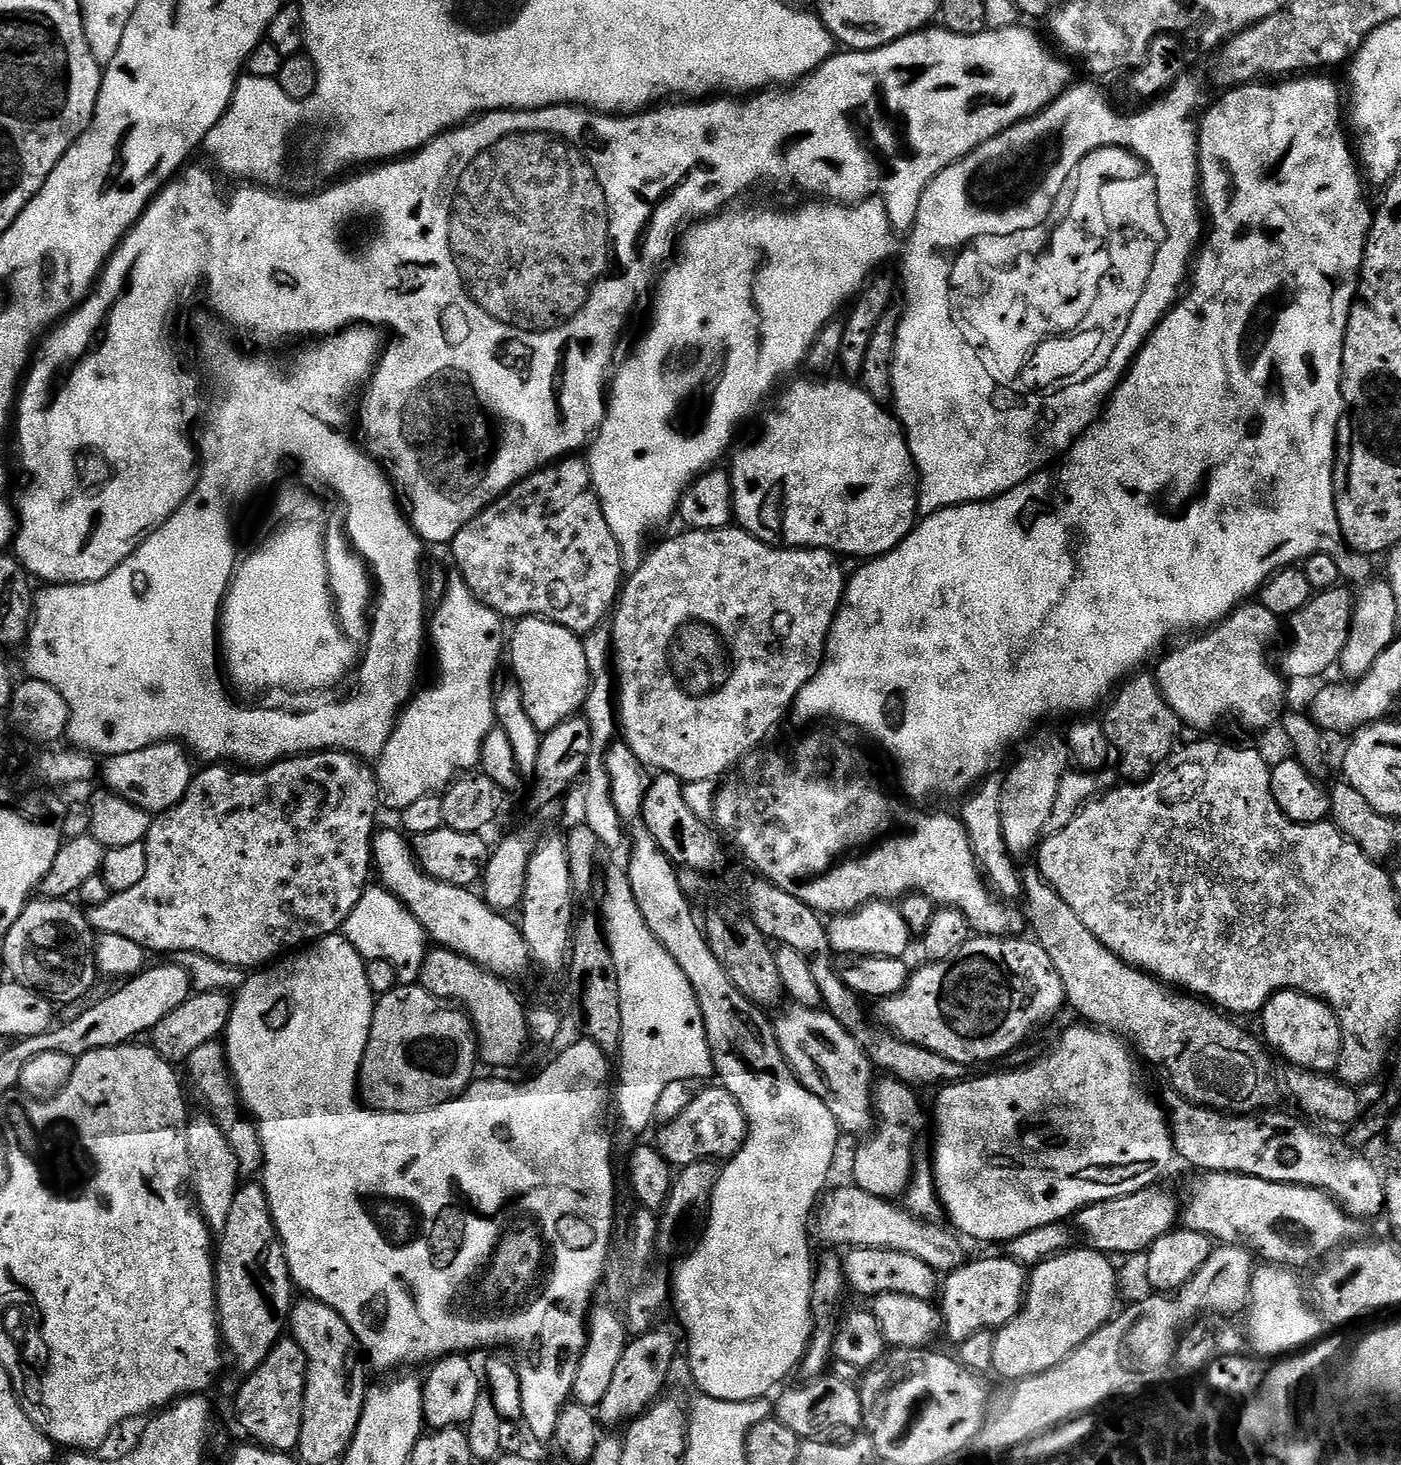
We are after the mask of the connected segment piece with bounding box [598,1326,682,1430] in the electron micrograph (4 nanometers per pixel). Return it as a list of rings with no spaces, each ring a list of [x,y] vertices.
[[[657,1326],[650,1332],[633,1335],[627,1341],[625,1352],[615,1367],[614,1378],[598,1407],[598,1420],[605,1429],[616,1430],[619,1424],[631,1424],[665,1395],[664,1387],[668,1384],[668,1375],[676,1360],[676,1343],[682,1340],[681,1333],[673,1328]]]

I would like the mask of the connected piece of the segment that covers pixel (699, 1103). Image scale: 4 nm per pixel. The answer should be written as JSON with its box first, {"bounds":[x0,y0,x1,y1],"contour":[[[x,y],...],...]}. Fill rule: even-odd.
{"bounds":[654,1086,748,1169],"contour":[[[722,1086],[697,1091],[694,1102],[674,1118],[674,1122],[663,1125],[654,1139],[655,1147],[669,1165],[677,1169],[697,1164],[700,1160],[724,1162],[739,1152],[748,1137],[748,1123],[742,1114],[742,1106]]]}

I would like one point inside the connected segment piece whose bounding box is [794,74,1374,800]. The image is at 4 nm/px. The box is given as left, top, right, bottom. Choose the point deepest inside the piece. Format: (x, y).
(1211, 468)

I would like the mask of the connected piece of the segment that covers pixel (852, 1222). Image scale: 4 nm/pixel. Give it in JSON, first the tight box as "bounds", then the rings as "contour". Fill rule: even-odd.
{"bounds":[814,1186,966,1274],"contour":[[[855,1186],[836,1188],[830,1192],[823,1197],[814,1216],[814,1240],[817,1245],[825,1244],[828,1250],[844,1247],[898,1250],[926,1262],[926,1266],[938,1274],[955,1272],[966,1263],[965,1241],[951,1227],[943,1228],[940,1222],[921,1220],[905,1207],[900,1205],[899,1208],[899,1203],[866,1194],[866,1190]]]}

